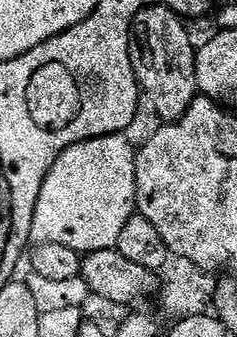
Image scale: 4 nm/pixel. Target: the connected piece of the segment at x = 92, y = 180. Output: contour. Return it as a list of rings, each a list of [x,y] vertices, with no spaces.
[[[111,134],[94,140],[86,140],[66,148],[48,169],[42,192],[38,192],[38,204],[34,208],[34,224],[31,241],[35,244],[62,244],[74,248],[81,256],[115,247],[126,220],[136,209],[136,152],[137,147],[127,142],[124,134]]]

